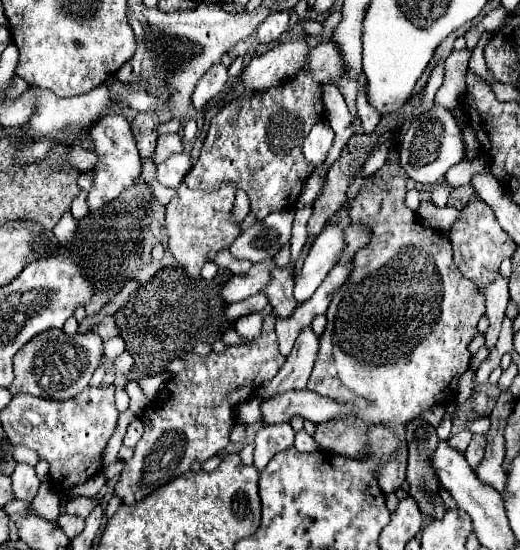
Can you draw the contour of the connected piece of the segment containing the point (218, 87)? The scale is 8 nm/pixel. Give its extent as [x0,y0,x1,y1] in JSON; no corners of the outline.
[193,64,227,112]

